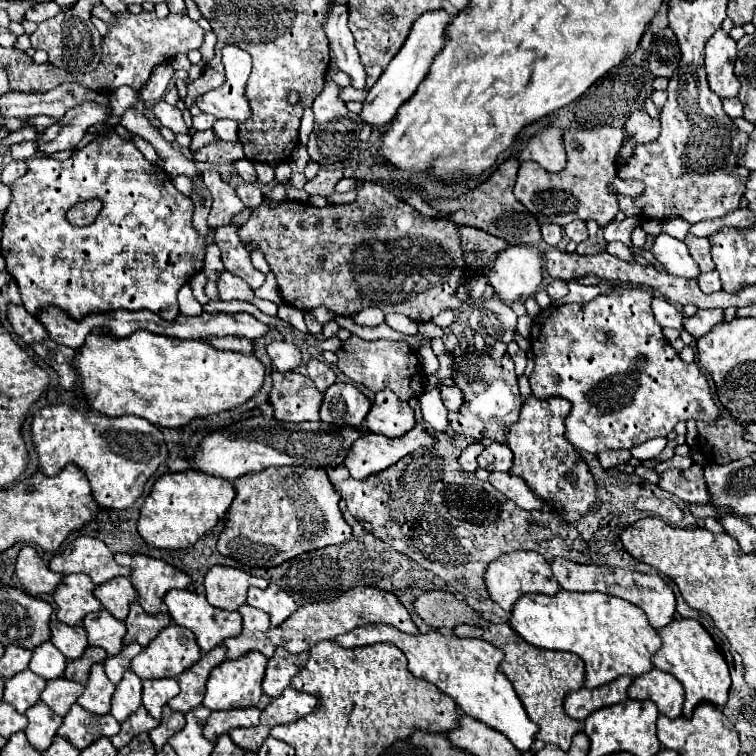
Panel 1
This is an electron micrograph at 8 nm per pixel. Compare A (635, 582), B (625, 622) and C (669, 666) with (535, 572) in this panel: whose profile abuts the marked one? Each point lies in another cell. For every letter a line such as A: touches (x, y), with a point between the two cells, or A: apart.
A: touches (554, 576)
B: touches (534, 592)
C: apart

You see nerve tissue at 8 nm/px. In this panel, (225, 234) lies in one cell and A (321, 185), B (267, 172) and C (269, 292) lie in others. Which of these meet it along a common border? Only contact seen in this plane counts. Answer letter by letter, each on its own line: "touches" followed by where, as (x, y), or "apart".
A: apart
B: apart
C: touches (262, 284)

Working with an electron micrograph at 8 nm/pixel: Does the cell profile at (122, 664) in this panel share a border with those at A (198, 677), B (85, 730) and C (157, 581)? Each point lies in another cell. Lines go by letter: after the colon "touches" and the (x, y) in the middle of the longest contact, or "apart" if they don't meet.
A: apart
B: apart
C: apart

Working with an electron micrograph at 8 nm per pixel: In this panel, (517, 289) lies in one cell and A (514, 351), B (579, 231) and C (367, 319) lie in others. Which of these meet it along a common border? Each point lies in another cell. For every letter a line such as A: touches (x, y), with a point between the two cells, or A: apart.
A: apart
B: apart
C: apart

